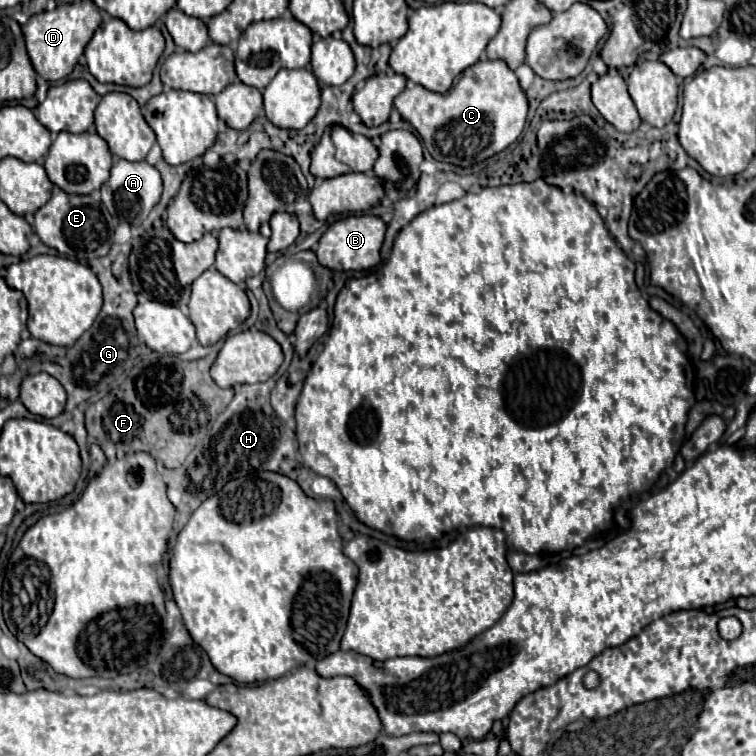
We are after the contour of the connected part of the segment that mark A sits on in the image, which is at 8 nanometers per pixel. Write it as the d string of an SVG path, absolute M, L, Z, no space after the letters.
M117 160L111 168L111 178L101 186L101 202L111 212L113 218L139 226L151 212L151 208L161 198L161 176L157 168L149 166L147 162L129 162Z

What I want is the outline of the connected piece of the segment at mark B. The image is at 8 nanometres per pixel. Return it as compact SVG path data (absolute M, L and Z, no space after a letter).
M349 216L337 220L327 228L327 232L319 238L319 246L315 250L321 266L329 270L369 270L379 264L379 250L385 236L385 222L377 216Z

